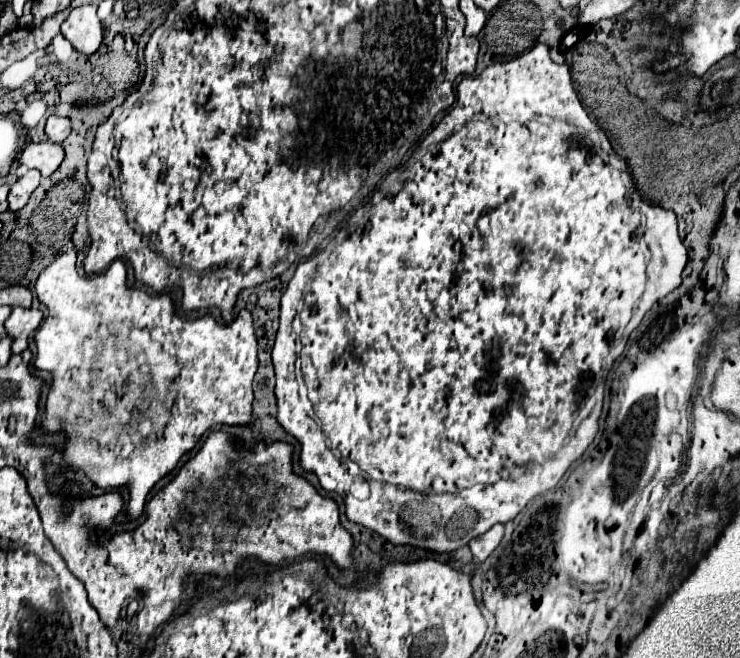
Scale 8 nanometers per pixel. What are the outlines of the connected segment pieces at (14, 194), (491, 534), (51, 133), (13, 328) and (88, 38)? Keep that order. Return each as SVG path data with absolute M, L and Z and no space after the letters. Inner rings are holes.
M30 169L26 171L22 177L18 177L18 181L12 185L10 189L10 195L8 195L8 203L10 203L10 209L12 211L18 211L22 205L28 203L32 191L40 185L40 175L38 171Z
M502 523L494 525L484 535L474 537L468 545L470 545L470 551L476 557L476 561L486 561L486 557L500 545L502 537L504 537L504 525Z
M50 115L46 121L46 135L54 143L62 143L70 135L72 123L70 117L60 117L60 115Z
M14 307L12 315L6 321L6 331L14 337L14 353L22 353L28 349L30 335L42 325L44 313L40 309L24 309Z
M84 5L72 9L62 23L62 35L74 45L74 49L90 55L102 43L102 21L96 15L96 5Z

